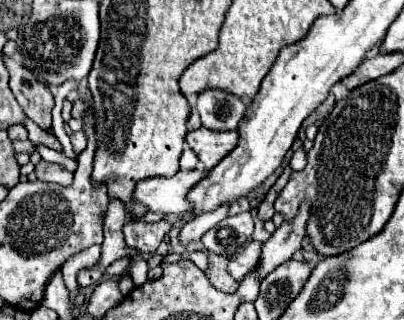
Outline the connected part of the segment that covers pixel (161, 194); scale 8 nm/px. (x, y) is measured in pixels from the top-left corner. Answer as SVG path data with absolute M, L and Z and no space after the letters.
M179 170L169 178L145 178L139 180L133 192L133 200L143 204L149 212L159 212L167 216L181 216L189 212L189 202L185 200L189 188L197 184L203 174L201 170Z

